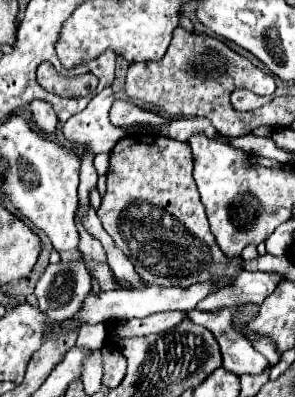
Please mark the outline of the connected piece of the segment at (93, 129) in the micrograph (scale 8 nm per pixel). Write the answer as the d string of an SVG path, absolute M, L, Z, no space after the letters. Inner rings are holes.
M106 86L88 102L88 106L80 114L74 114L66 120L62 128L64 136L80 148L90 148L94 154L110 152L114 144L126 136L126 132L114 126L108 118L112 102L112 88Z

